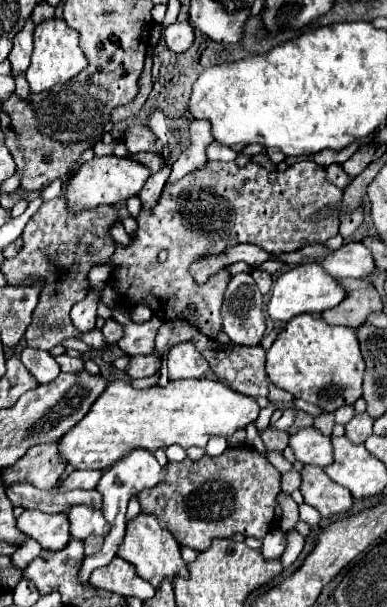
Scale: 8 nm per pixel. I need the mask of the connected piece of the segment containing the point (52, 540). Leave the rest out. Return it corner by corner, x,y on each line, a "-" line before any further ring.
24,510
24,514
18,516
16,526
46,550
62,550
70,540
68,518
64,514

